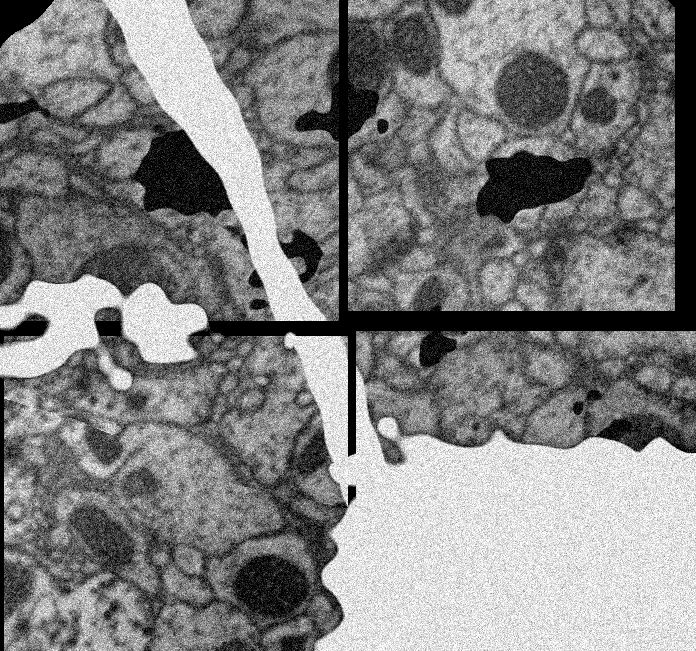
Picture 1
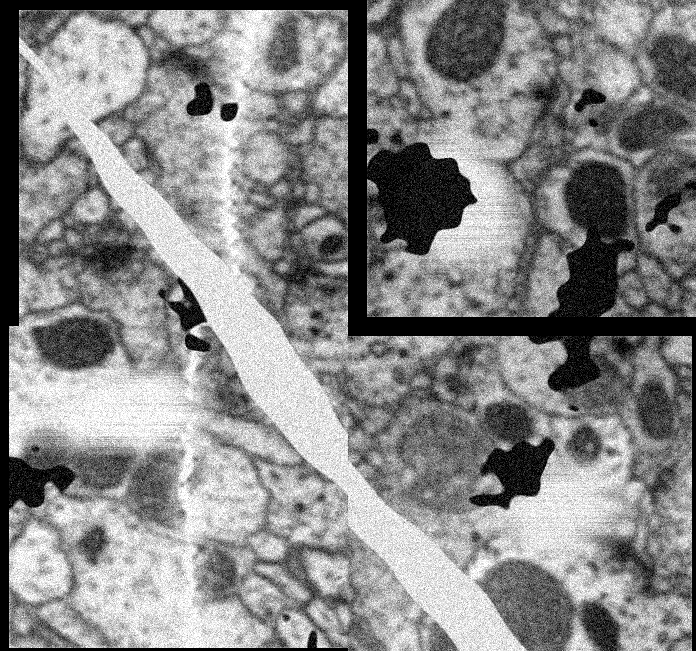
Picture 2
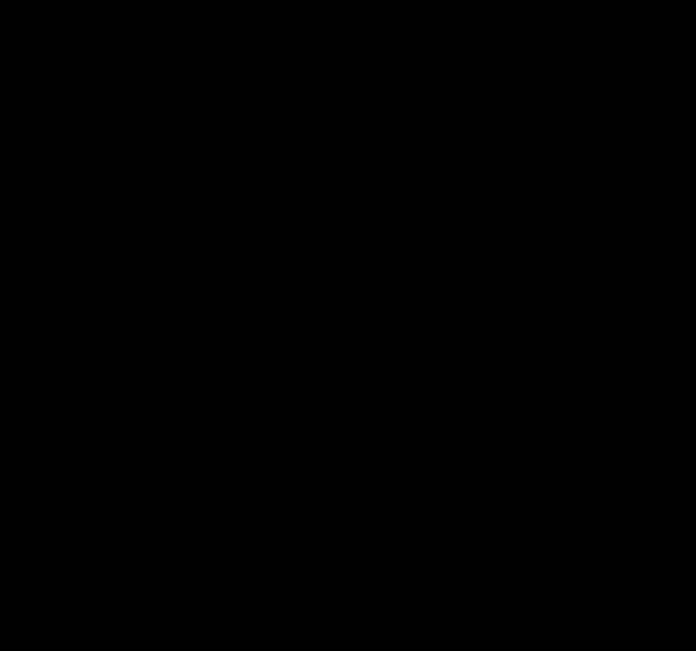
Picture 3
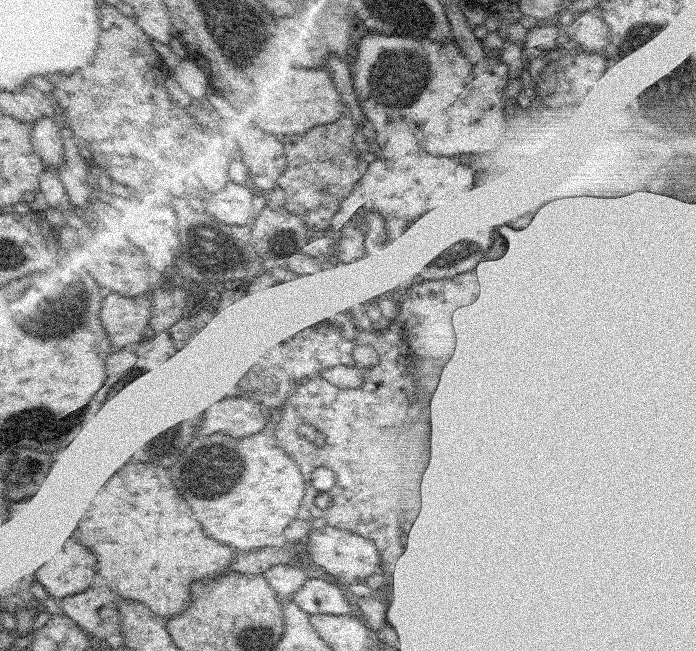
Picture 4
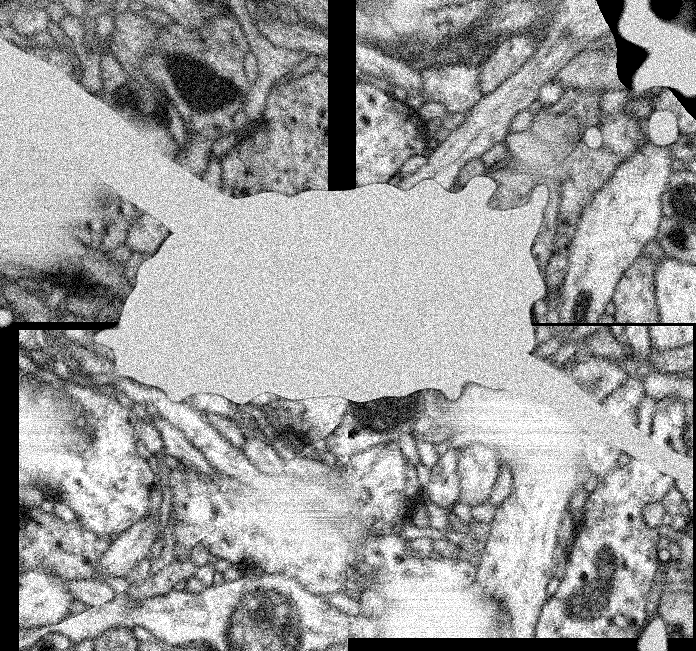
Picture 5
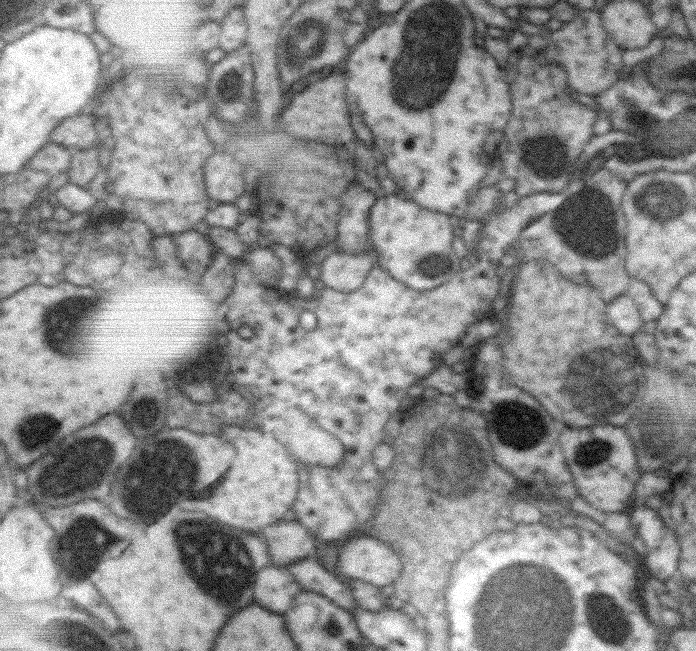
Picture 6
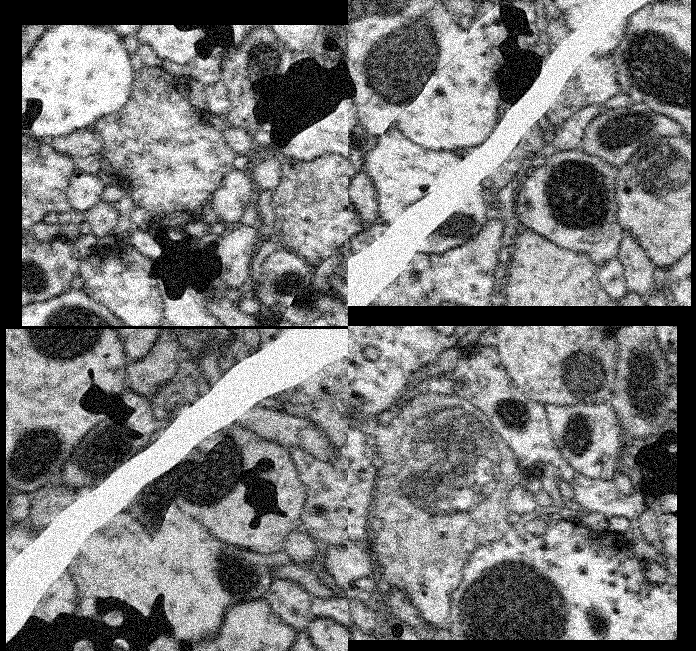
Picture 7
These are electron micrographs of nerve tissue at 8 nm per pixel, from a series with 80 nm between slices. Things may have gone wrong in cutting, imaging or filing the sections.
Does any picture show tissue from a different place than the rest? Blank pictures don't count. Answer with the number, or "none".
5

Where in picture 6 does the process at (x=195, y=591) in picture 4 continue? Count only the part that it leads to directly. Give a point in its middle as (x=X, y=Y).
(x=253, y=639)

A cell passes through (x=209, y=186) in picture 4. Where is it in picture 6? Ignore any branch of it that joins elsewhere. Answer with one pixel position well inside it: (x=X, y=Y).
(x=223, y=173)

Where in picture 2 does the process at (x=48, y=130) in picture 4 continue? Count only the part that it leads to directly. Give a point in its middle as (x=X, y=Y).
(x=91, y=206)

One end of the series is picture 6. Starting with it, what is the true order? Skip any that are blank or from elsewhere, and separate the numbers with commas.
6, 2, 7, 1, 4

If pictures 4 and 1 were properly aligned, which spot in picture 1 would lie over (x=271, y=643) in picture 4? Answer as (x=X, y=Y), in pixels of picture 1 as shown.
(x=112, y=38)

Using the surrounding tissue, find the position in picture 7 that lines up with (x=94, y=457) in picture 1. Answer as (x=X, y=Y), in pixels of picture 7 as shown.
(x=594, y=427)

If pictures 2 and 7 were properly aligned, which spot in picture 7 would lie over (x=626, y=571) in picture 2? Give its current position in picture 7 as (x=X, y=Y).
(x=622, y=564)

